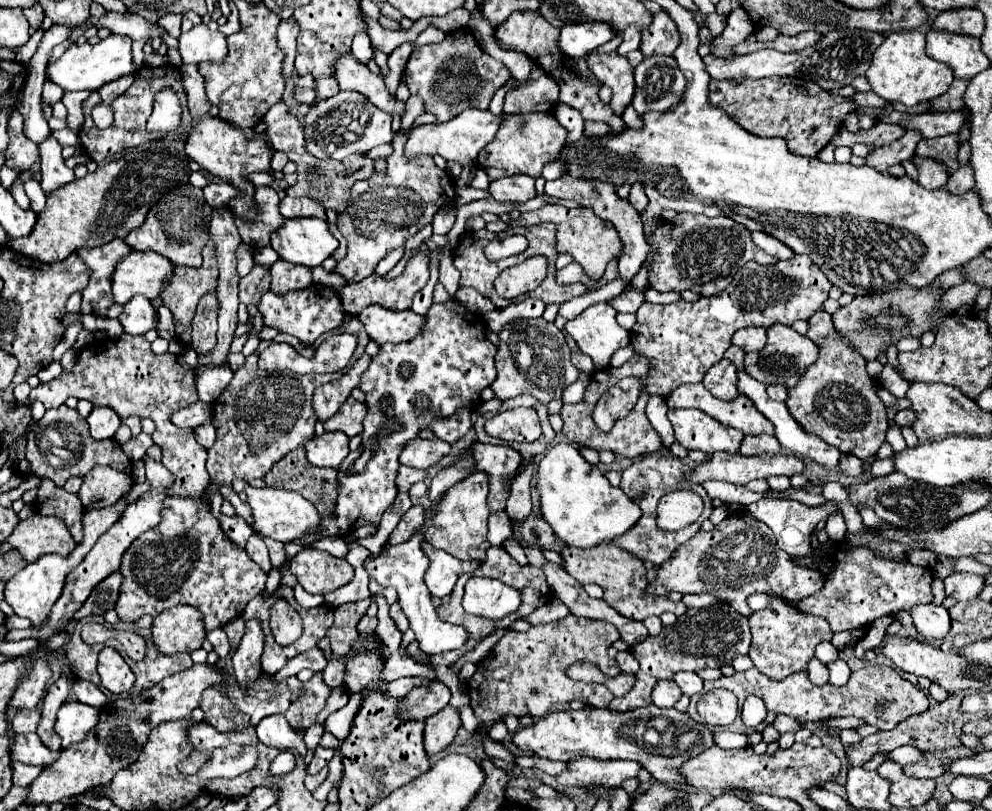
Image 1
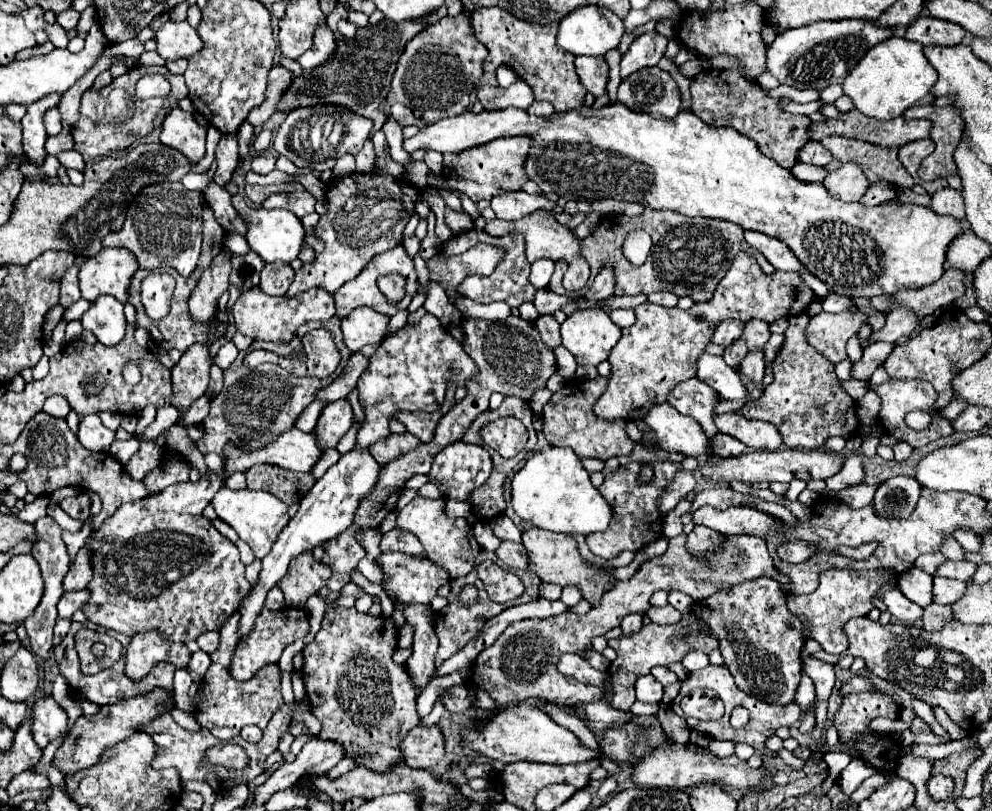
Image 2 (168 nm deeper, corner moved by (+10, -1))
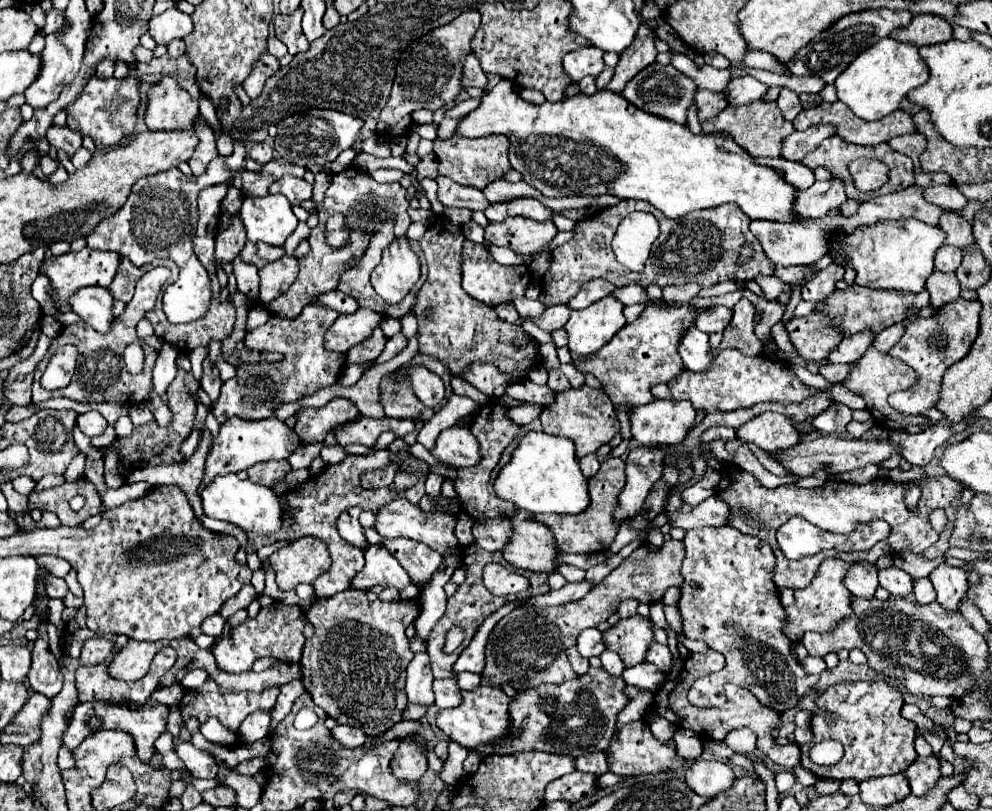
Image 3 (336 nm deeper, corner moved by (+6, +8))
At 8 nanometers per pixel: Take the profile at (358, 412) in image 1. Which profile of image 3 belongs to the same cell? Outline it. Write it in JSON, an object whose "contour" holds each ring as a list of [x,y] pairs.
{"contour":[[[332,399],[320,409],[300,409],[296,411],[296,425],[294,431],[300,437],[302,445],[308,443],[322,443],[326,433],[340,425],[350,423],[360,415],[358,407],[348,399]]]}

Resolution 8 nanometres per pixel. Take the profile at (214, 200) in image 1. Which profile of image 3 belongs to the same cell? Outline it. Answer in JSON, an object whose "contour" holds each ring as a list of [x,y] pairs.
{"contour":[[[270,193],[264,197],[246,197],[240,207],[240,217],[248,239],[268,245],[284,245],[286,237],[298,225],[286,197]]]}

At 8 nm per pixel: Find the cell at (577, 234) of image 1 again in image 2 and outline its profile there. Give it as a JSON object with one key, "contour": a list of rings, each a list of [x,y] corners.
{"contour":[[[536,210],[532,214],[528,214],[526,218],[522,220],[500,220],[500,218],[494,218],[492,222],[486,224],[484,228],[488,234],[492,236],[504,236],[504,234],[512,234],[512,232],[520,232],[524,234],[526,238],[526,256],[530,262],[536,262],[540,258],[548,258],[548,260],[564,260],[568,264],[568,272],[566,272],[566,282],[564,282],[564,288],[574,292],[574,290],[580,290],[586,286],[588,278],[590,278],[590,266],[586,262],[586,258],[582,256],[582,240],[574,234],[572,228],[560,224],[554,216],[554,212],[550,210]]]}

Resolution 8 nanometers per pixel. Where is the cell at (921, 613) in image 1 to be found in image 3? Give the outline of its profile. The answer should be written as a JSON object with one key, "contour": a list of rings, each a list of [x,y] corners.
{"contour":[[[884,567],[884,569],[878,569],[878,583],[886,591],[890,591],[892,597],[906,597],[912,593],[914,579],[898,567]]]}

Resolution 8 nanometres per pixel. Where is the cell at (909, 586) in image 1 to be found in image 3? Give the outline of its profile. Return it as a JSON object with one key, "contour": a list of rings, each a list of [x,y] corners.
{"contour":[[[826,559],[818,567],[812,583],[804,589],[794,591],[794,605],[786,607],[786,625],[784,625],[784,635],[790,641],[800,641],[804,633],[808,631],[830,631],[834,627],[834,621],[840,621],[842,617],[850,615],[850,591],[844,587],[842,579],[844,573],[848,571],[848,563],[840,559]]]}

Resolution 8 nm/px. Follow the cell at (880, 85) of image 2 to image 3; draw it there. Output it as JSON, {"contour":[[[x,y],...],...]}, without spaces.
{"contour":[[[886,37],[866,49],[862,55],[856,57],[854,63],[850,63],[834,81],[838,99],[848,105],[848,109],[864,119],[864,121],[876,121],[884,115],[898,109],[900,101],[906,97],[908,91],[922,85],[930,73],[926,73],[926,65],[922,65],[922,57],[918,57],[918,49],[914,45],[906,45],[900,41],[894,41],[892,37]]]}

